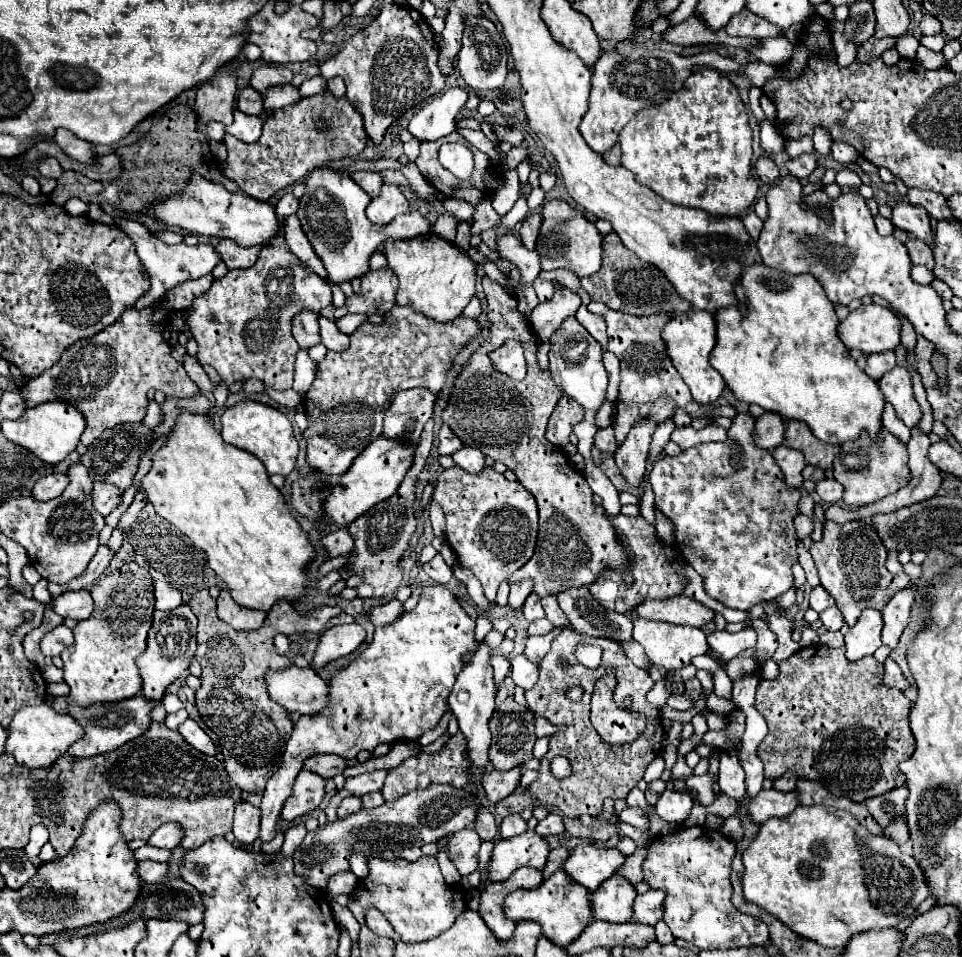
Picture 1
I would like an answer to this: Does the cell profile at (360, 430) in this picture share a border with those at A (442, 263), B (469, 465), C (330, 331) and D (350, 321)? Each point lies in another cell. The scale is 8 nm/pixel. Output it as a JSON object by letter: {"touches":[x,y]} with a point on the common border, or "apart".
{"A":{"touches":[426,315]},"B":"apart","C":{"touches":[344,349]},"D":{"touches":[358,327]}}

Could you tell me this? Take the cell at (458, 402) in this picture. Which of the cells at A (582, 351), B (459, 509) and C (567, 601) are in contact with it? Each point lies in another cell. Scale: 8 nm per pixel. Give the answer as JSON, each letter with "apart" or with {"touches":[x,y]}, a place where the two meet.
{"A":{"touches":[555,382]},"B":{"touches":[538,527]},"C":{"touches":[572,587]}}

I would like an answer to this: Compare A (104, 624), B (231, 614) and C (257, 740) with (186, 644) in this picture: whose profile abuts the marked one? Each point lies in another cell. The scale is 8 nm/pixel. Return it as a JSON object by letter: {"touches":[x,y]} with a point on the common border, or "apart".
{"A":{"touches":[143,652]},"B":"apart","C":{"touches":[196,627]}}

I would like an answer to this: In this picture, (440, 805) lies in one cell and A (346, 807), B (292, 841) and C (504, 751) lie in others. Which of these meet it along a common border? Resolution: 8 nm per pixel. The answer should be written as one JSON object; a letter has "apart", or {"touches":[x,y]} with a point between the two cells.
{"A":{"touches":[350,813]},"B":{"touches":[299,844]},"C":"apart"}

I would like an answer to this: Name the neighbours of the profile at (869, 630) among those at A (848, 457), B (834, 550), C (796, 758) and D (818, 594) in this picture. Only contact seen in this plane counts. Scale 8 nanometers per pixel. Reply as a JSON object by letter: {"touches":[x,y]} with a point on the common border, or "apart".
{"A":"apart","B":{"touches":[861,613]},"C":{"touches":[857,660]},"D":"apart"}

